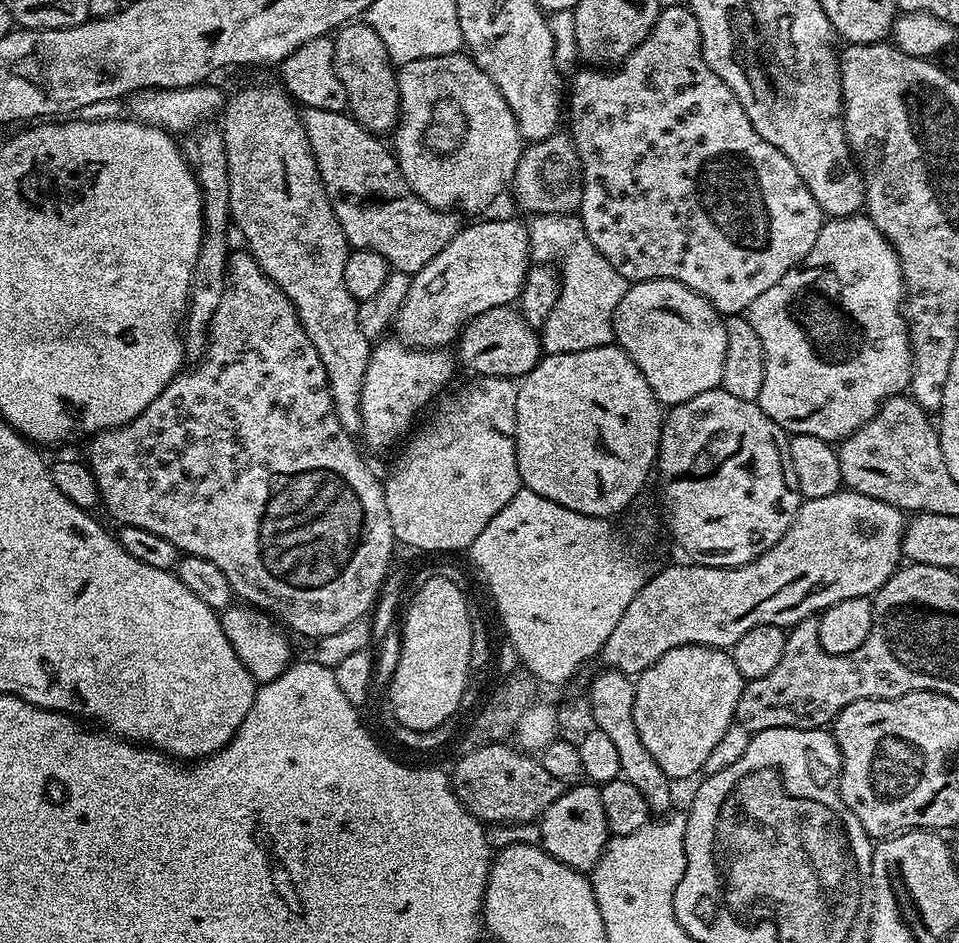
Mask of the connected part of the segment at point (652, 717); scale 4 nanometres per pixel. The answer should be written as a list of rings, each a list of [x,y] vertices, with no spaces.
[[[691,644],[678,646],[662,654],[654,666],[635,677],[634,683],[634,726],[638,726],[638,734],[646,750],[650,750],[654,762],[658,762],[669,780],[679,782],[703,769],[710,750],[714,750],[718,738],[722,738],[722,734],[726,734],[726,730],[735,721],[738,698],[746,681],[725,649]]]

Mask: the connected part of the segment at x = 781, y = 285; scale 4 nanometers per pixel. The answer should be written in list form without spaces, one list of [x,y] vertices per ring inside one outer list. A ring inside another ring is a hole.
[[[866,214],[854,216],[837,216],[825,219],[822,230],[818,234],[818,242],[810,249],[810,254],[801,264],[791,268],[770,290],[766,290],[754,302],[750,302],[746,313],[750,326],[758,334],[762,342],[762,350],[766,358],[766,379],[762,382],[762,394],[758,401],[761,410],[768,417],[792,436],[810,434],[814,438],[822,438],[829,442],[839,442],[857,432],[870,418],[874,418],[880,410],[880,405],[892,396],[899,396],[908,388],[912,373],[912,343],[908,337],[908,323],[904,321],[902,301],[904,299],[904,279],[900,269],[898,254],[890,246],[890,242],[874,226],[874,222]]]

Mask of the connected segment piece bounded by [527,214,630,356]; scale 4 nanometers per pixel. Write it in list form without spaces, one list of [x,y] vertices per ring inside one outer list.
[[[546,214],[545,216],[533,215],[531,217],[532,224],[527,225],[528,230],[528,250],[531,259],[536,262],[552,262],[556,259],[555,256],[564,256],[558,261],[558,269],[560,273],[560,293],[558,300],[554,304],[553,310],[550,311],[550,316],[546,318],[543,328],[539,329],[540,333],[540,347],[549,356],[554,354],[574,354],[578,350],[594,350],[595,348],[606,348],[613,343],[614,337],[612,335],[612,319],[616,313],[618,302],[622,302],[622,298],[626,294],[626,290],[630,286],[629,281],[622,278],[622,274],[618,274],[618,270],[614,270],[614,266],[610,266],[610,262],[606,262],[606,258],[602,258],[602,254],[598,254],[598,250],[594,250],[594,246],[586,238],[584,227],[580,224],[580,217],[576,214],[569,214],[566,216],[559,216],[558,214]]]

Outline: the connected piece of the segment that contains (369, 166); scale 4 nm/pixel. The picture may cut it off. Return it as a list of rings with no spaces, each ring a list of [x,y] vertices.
[[[304,108],[304,129],[310,142],[310,150],[316,159],[318,174],[324,183],[326,194],[330,198],[330,206],[346,234],[349,245],[353,249],[365,248],[374,254],[382,254],[393,269],[407,274],[415,274],[434,258],[434,254],[442,254],[446,250],[446,242],[454,238],[462,227],[461,217],[455,211],[442,208],[431,208],[418,194],[410,190],[406,178],[400,172],[400,161],[383,144],[379,135],[365,130],[361,124],[344,112],[331,112],[317,108]]]

